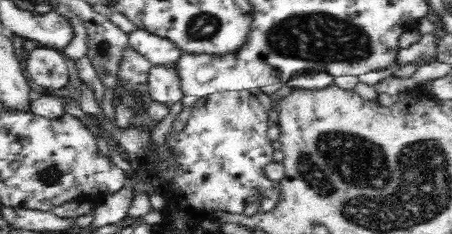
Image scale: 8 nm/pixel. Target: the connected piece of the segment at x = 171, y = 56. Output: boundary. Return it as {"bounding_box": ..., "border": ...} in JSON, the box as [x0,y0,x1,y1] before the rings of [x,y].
{"bounding_box":[129,26,182,65],"border":[[[137,26],[129,34],[129,49],[147,58],[152,65],[177,62],[182,52],[170,40]]]}

